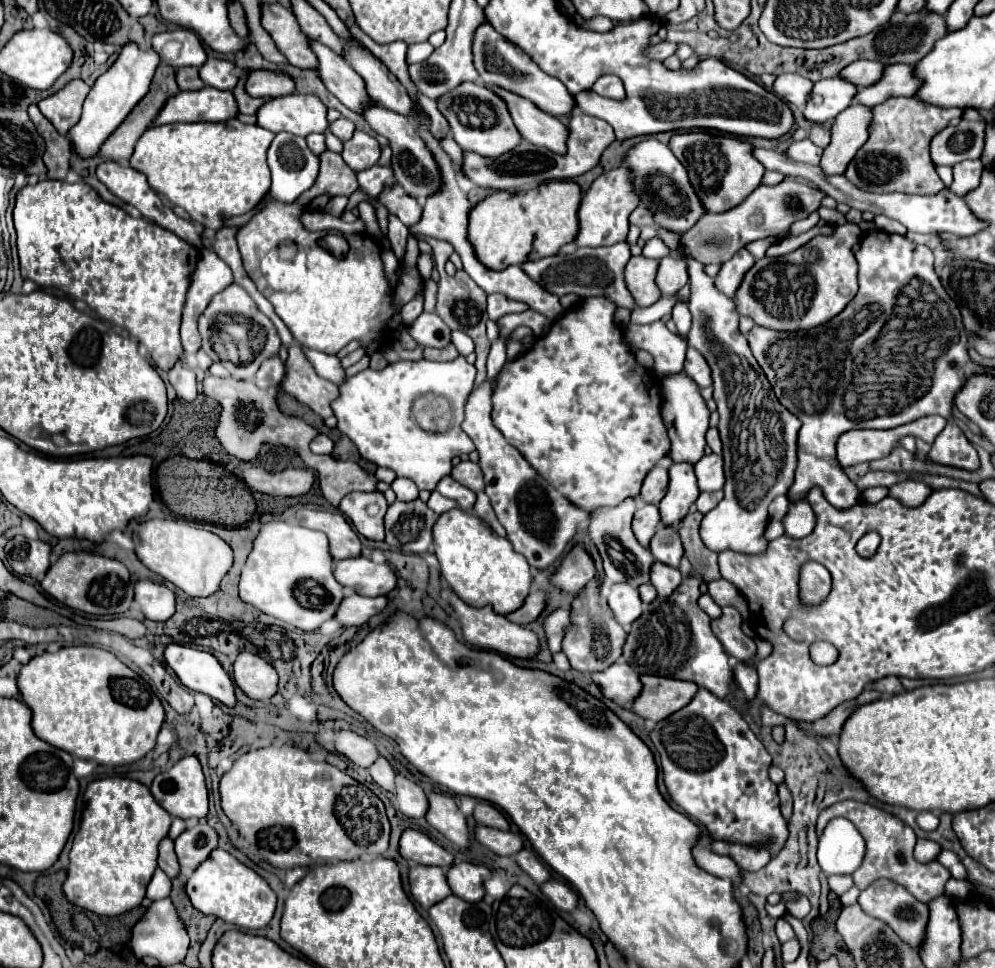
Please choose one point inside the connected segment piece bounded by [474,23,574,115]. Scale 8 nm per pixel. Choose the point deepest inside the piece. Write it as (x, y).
(498, 61)

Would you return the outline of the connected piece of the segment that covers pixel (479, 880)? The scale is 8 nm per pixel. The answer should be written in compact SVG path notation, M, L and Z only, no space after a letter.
M456 863L448 869L446 879L454 895L478 903L484 897L484 881L490 877L490 869L474 863Z

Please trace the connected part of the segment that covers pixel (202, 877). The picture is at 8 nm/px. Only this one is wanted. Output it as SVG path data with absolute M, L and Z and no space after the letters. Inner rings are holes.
M214 849L206 863L198 865L186 883L186 893L192 905L204 915L220 917L242 929L264 929L276 909L276 893L268 887L268 883L224 849Z

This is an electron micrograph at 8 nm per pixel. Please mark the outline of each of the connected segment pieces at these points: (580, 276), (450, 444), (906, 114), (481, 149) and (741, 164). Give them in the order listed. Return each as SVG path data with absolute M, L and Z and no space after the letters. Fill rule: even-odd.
M616 243L610 247L578 247L570 255L554 255L554 257L544 257L538 261L526 261L520 267L532 281L536 281L548 293L554 293L558 297L566 293L576 293L580 297L606 295L618 307L632 309L634 299L624 281L624 267L628 259L630 259L628 243Z
M464 357L454 361L439 362L427 359L399 361L388 364L382 371L364 369L340 387L340 397L334 401L334 415L338 429L348 435L360 455L378 467L390 467L398 477L412 479L418 489L434 491L438 481L450 475L452 459L462 453L474 451L474 443L462 431L464 405L474 387L476 367ZM422 393L440 393L450 399L454 409L454 427L442 433L422 431L412 419L412 401Z
M890 97L872 109L870 139L850 161L844 177L856 187L872 193L910 193L936 195L946 185L936 173L930 159L930 141L942 131L950 119L962 117L962 109L934 107L918 97Z
M462 83L454 87L452 91L440 95L436 99L440 113L448 119L450 131L454 141L464 149L478 153L482 157L498 157L510 149L514 149L520 143L518 129L514 127L514 121L510 119L510 113L506 111L506 103L498 99L498 95L492 95L492 91L486 91L486 87L478 83Z
M706 131L698 133L676 133L670 139L670 149L686 167L690 183L700 197L706 213L722 213L740 205L754 187L760 185L764 167L750 155L752 145L736 137L712 135Z

